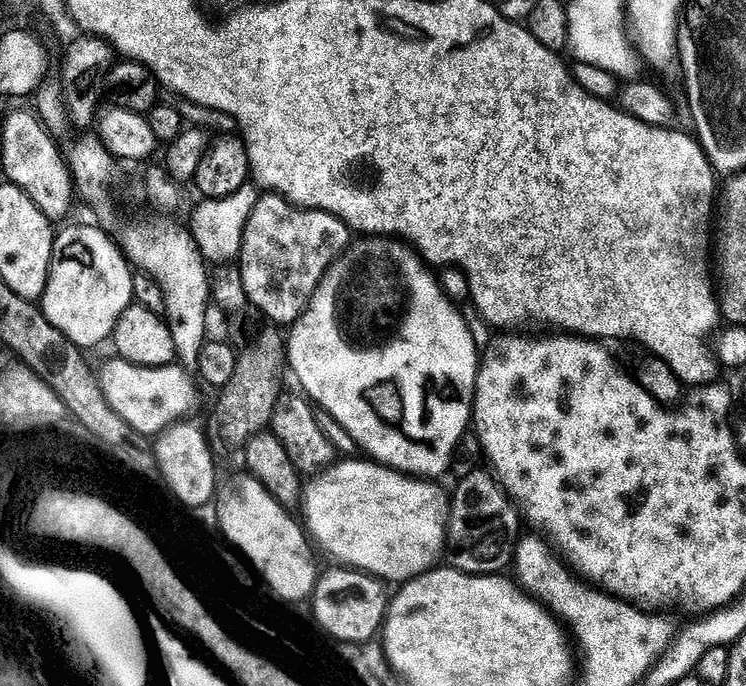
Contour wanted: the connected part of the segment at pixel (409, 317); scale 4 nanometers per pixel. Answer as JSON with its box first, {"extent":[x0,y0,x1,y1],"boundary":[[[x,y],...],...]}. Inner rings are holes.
{"extent":[286,238,482,478],"boundary":[[[368,238],[365,244],[357,252],[349,251],[342,259],[338,260],[331,268],[327,269],[324,279],[320,281],[312,301],[295,324],[291,325],[286,336],[286,364],[296,375],[296,380],[301,384],[303,395],[313,405],[319,406],[323,411],[330,413],[336,421],[344,427],[354,438],[357,449],[364,448],[373,461],[387,467],[403,472],[412,478],[436,478],[432,476],[444,476],[448,467],[452,464],[452,455],[464,436],[464,431],[469,431],[474,420],[473,404],[476,398],[476,375],[480,373],[482,355],[476,349],[476,340],[464,321],[464,316],[459,312],[452,300],[445,295],[441,288],[441,281],[432,277],[429,267],[420,259],[419,255],[411,247],[397,242],[392,238]]]}

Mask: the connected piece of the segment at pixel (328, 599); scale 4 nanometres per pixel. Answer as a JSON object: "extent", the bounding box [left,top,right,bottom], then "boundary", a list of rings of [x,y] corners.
{"extent":[310,565,390,638],"boundary":[[[345,565],[331,566],[321,573],[312,593],[310,605],[316,619],[328,626],[334,634],[344,638],[366,638],[380,630],[387,619],[390,596],[384,592],[379,579]]]}

